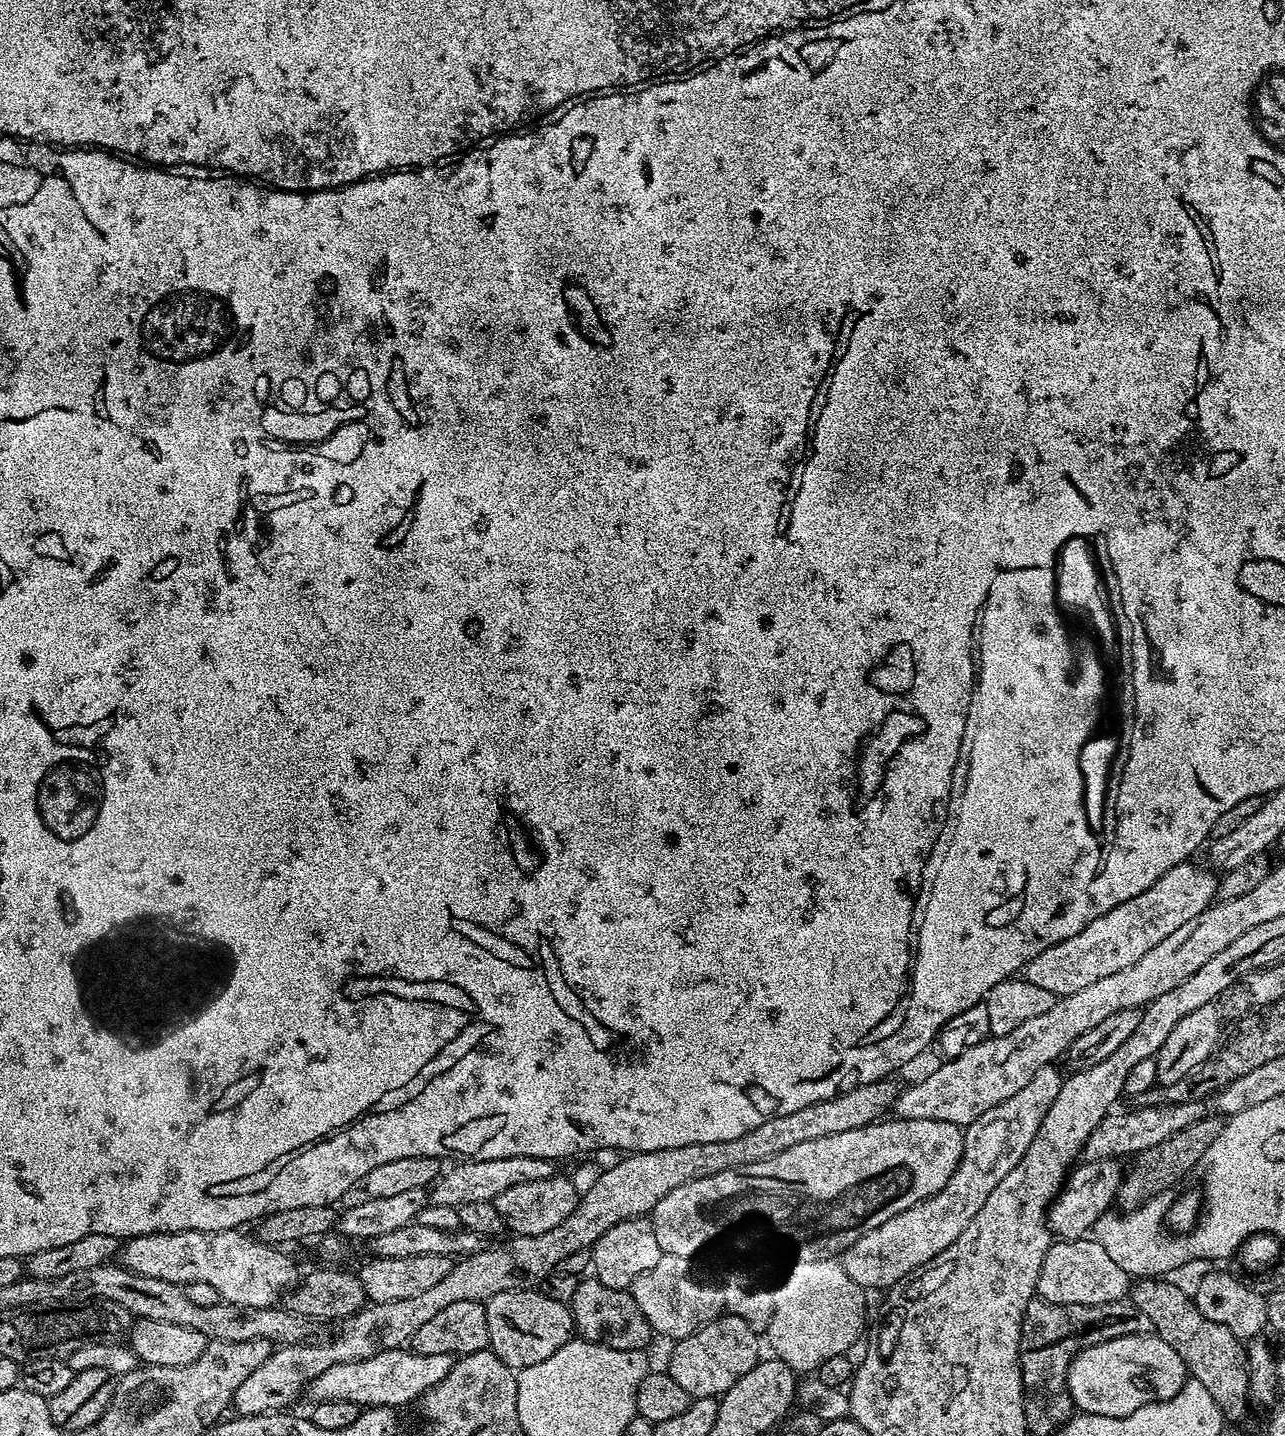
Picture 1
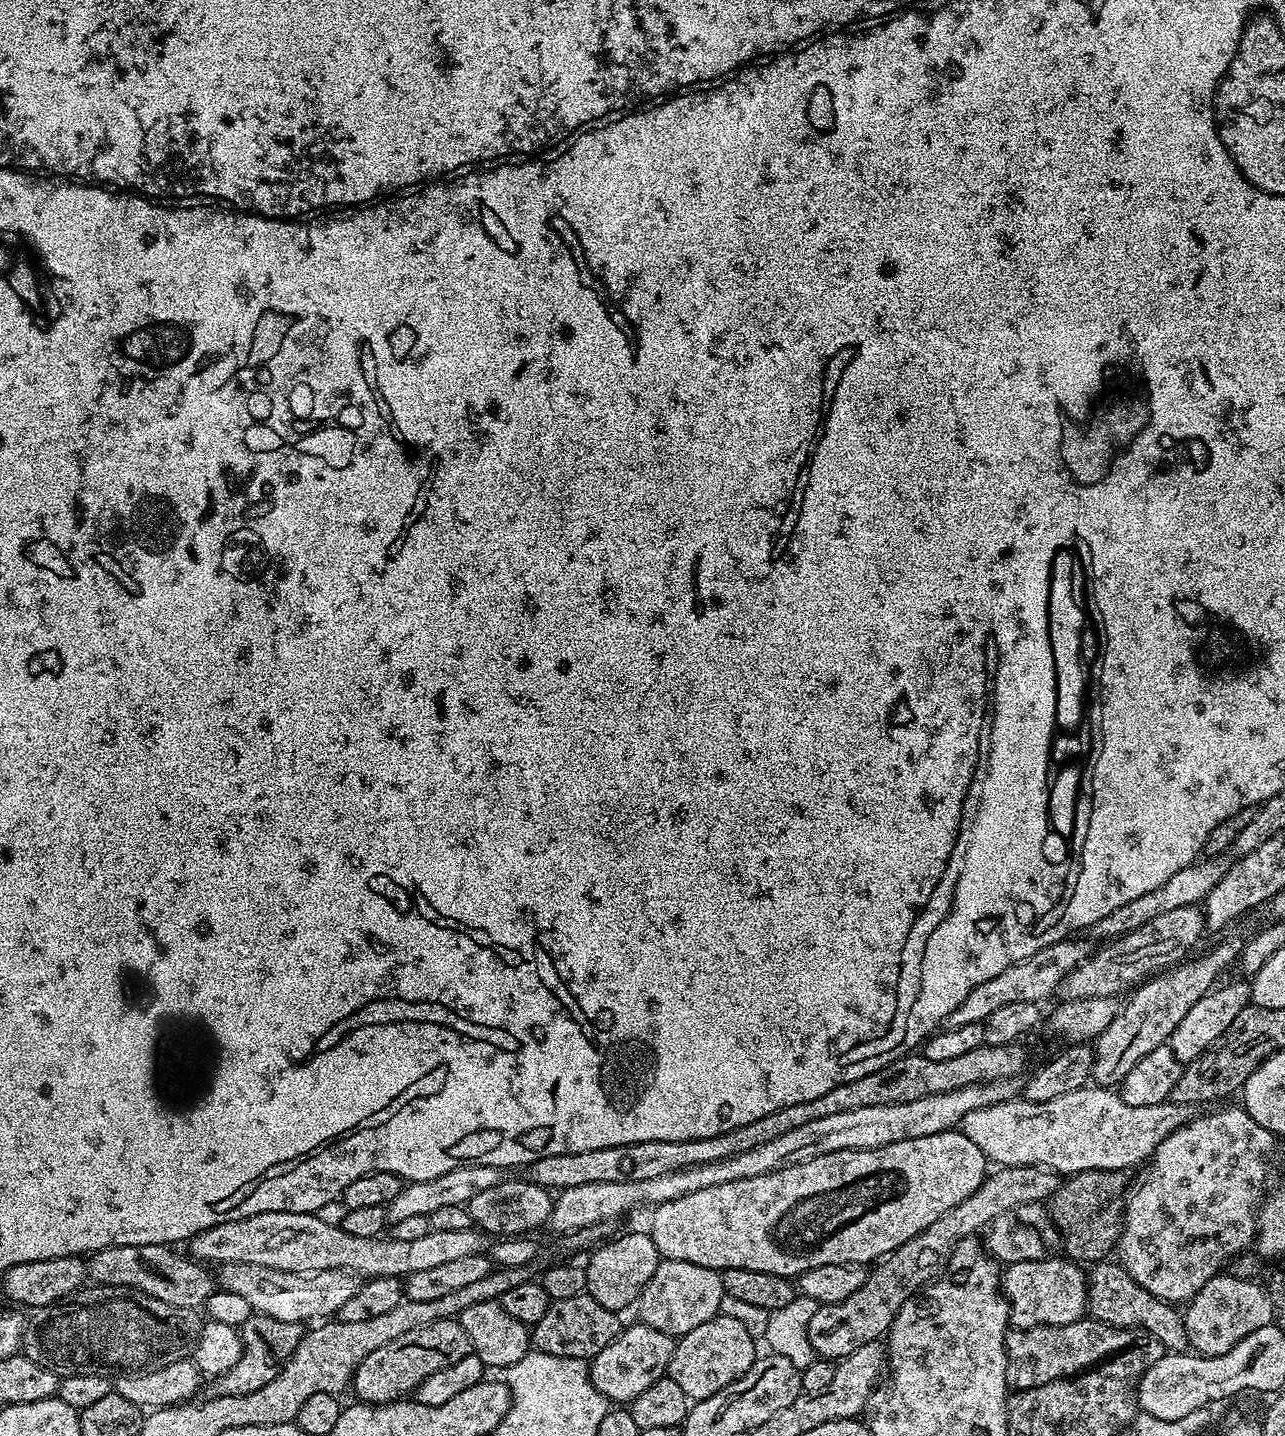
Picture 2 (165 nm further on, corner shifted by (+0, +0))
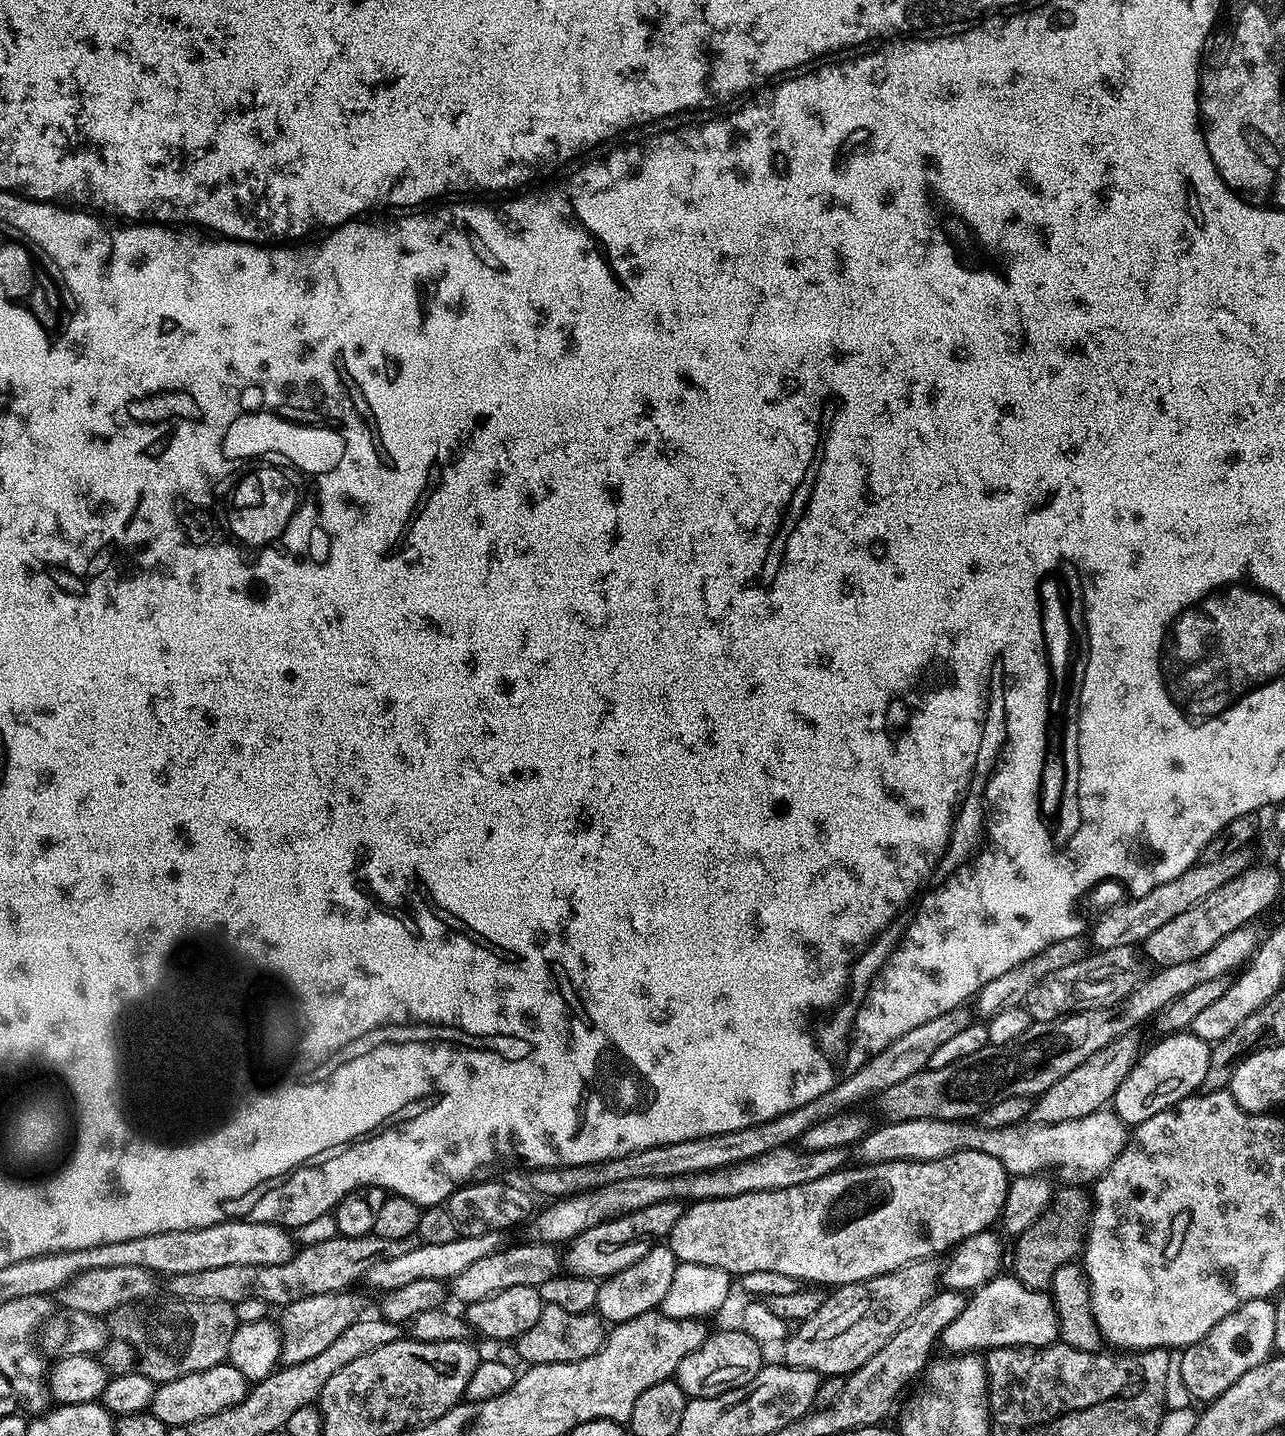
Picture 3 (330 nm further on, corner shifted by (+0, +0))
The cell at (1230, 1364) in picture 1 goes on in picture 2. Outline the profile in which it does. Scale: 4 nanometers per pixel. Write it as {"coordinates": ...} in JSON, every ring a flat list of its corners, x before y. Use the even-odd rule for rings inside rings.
{"coordinates":[[1111,1259,1101,1260,1087,1269,1088,1277,1088,1307,1087,1315,1098,1322,1106,1322,1115,1328,1130,1328,1139,1330,1151,1339,1162,1342,1165,1350,1172,1354,1180,1354,1189,1347,1186,1326,1181,1309,1177,1305,1169,1304,1166,1300,1159,1300,1150,1290,1138,1286,1134,1278,1119,1262]]}

